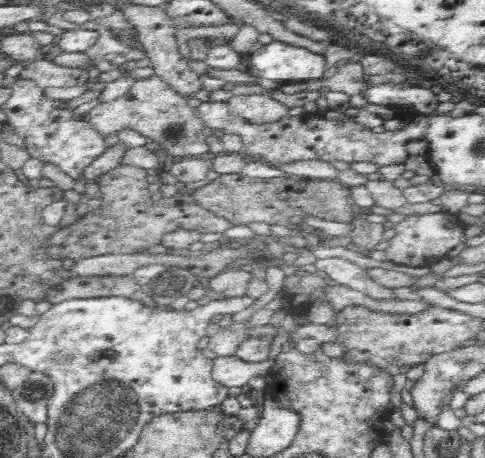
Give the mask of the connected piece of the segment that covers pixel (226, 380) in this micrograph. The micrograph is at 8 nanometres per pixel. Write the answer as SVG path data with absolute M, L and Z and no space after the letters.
M235 355L216 357L216 359L211 361L211 378L214 380L214 383L228 389L230 387L242 387L254 376L265 376L268 373L267 370L276 363L267 359L262 364L248 364L242 362Z

